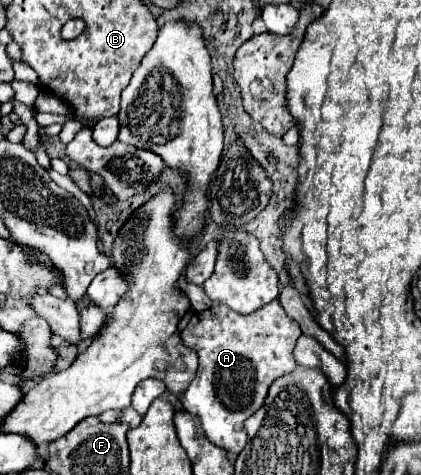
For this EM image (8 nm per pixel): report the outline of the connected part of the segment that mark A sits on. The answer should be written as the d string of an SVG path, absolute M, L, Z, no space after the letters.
M278 300L262 306L262 310L256 310L252 314L238 314L228 306L210 306L204 312L196 312L188 326L182 330L180 338L184 342L186 348L194 350L198 354L198 372L194 376L194 380L190 382L190 386L180 394L180 402L184 406L186 412L194 414L200 418L202 430L206 434L206 438L224 448L230 454L240 454L246 446L246 428L244 428L244 420L254 414L254 410L258 410L258 406L262 406L266 394L268 394L268 386L274 382L274 378L294 370L296 360L292 356L294 344L300 336L300 326L298 322L294 322L294 318L290 318L282 304Z

